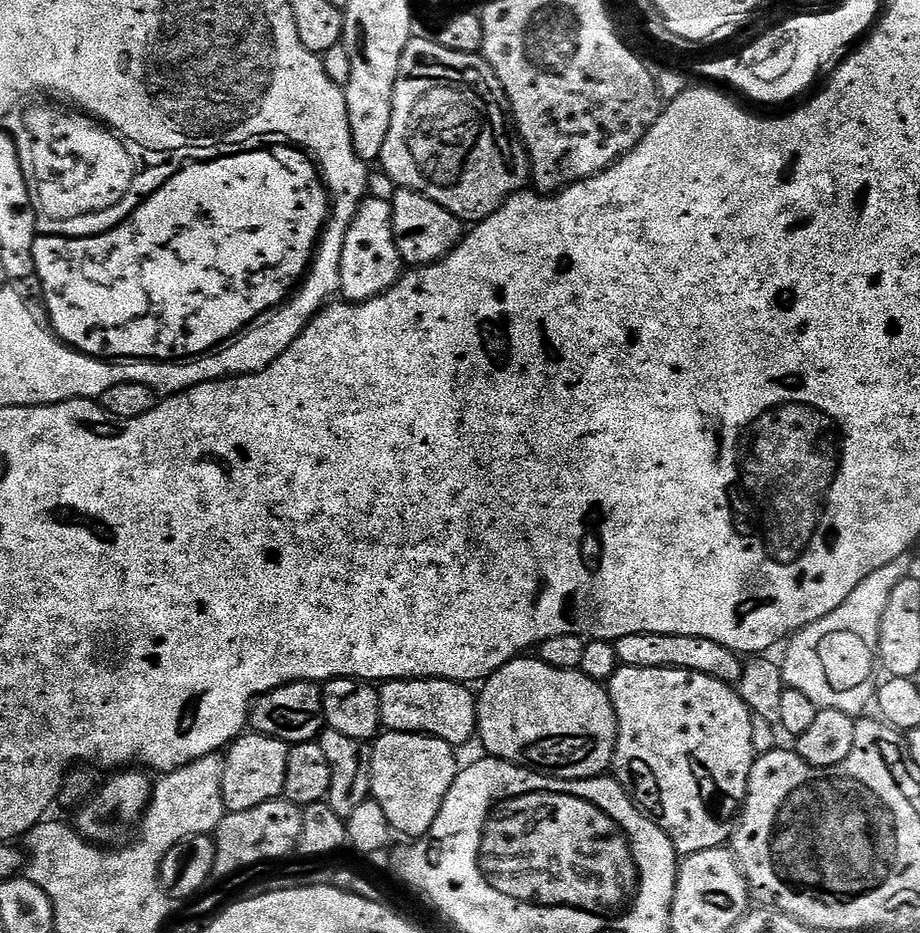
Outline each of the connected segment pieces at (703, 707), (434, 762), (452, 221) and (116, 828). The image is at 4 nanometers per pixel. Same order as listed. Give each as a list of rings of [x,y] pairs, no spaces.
[[[623,666],[612,675],[612,679],[606,685],[606,691],[608,697],[612,699],[612,708],[616,712],[616,753],[612,755],[612,768],[617,782],[632,797],[637,808],[643,810],[668,835],[681,857],[693,856],[702,850],[725,847],[731,841],[734,821],[740,815],[744,799],[748,797],[750,770],[758,755],[754,746],[752,711],[740,697],[739,691],[731,684],[723,684],[718,678],[710,678],[706,674],[681,668],[625,668]]]
[[[389,731],[377,736],[371,749],[371,799],[376,800],[386,818],[390,818],[393,833],[412,836],[408,838],[427,837],[442,810],[450,786],[456,780],[457,749],[433,736]]]
[[[397,187],[395,191],[396,196],[391,197],[394,238],[398,246],[398,254],[404,259],[405,265],[412,268],[424,268],[428,264],[436,264],[439,260],[443,260],[445,256],[448,256],[455,248],[459,247],[466,235],[466,228],[459,218],[454,214],[450,214],[450,210],[438,206],[438,202],[434,202],[423,196],[422,193],[409,188]]]
[[[120,770],[109,776],[112,777],[105,784],[101,783],[92,799],[75,813],[74,827],[89,844],[124,846],[133,839],[144,819],[144,811],[152,801],[154,780],[144,770]]]

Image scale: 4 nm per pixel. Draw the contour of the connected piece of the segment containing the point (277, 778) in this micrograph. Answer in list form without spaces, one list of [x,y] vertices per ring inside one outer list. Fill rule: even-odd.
[[[244,734],[240,739],[232,741],[224,756],[224,777],[222,778],[222,794],[224,795],[224,807],[228,812],[242,812],[244,810],[254,810],[256,806],[262,806],[271,800],[278,800],[283,797],[284,783],[286,782],[286,762],[288,761],[289,745],[284,744],[280,740],[275,740],[269,736],[261,736],[259,734]]]

